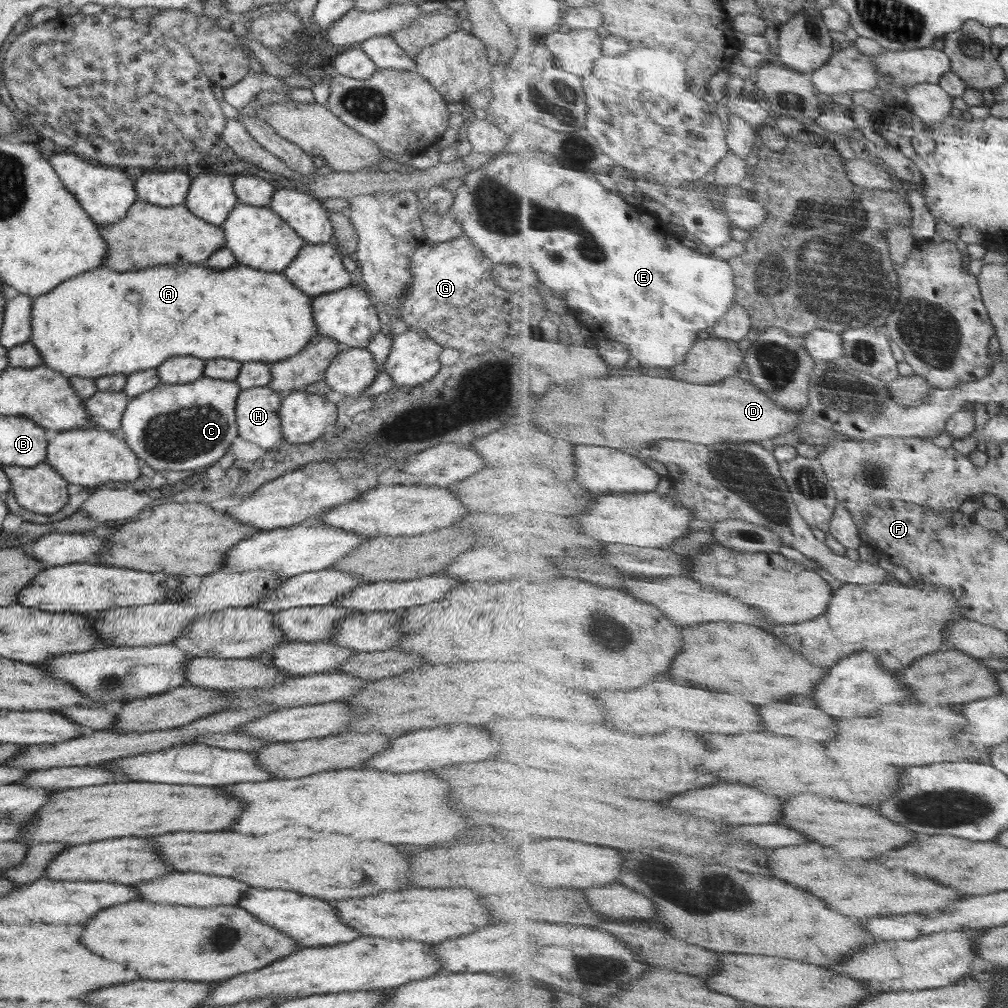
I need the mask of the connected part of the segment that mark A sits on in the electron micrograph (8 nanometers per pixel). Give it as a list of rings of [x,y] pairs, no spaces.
[[[237,263],[234,267],[225,270],[208,270],[206,265],[161,265],[144,268],[144,270],[131,270],[116,272],[106,267],[99,267],[82,274],[78,274],[61,282],[46,294],[32,298],[33,318],[30,342],[34,344],[44,365],[60,372],[62,376],[70,379],[74,376],[97,379],[112,374],[128,376],[134,372],[158,368],[166,359],[174,355],[188,355],[207,361],[210,359],[227,358],[241,363],[264,362],[272,364],[279,360],[286,360],[298,354],[318,334],[318,327],[314,323],[312,312],[313,297],[296,288],[283,273],[264,272]]]

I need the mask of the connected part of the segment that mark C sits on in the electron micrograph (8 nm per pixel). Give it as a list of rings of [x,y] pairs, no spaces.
[[[202,376],[201,379],[188,384],[160,382],[152,390],[128,399],[121,420],[122,432],[130,450],[153,470],[185,472],[216,465],[226,454],[234,438],[238,437],[235,408],[240,391],[241,388],[235,381],[218,380],[208,376]]]

